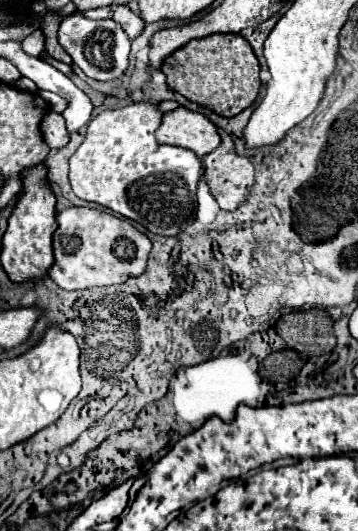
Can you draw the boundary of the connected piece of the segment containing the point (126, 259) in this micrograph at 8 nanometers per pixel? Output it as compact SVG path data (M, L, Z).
M78 208L58 212L58 228L52 236L54 264L48 268L48 278L64 290L84 290L92 286L122 284L138 276L146 268L148 252L152 248L144 232L136 230L128 220L116 218L98 208Z

